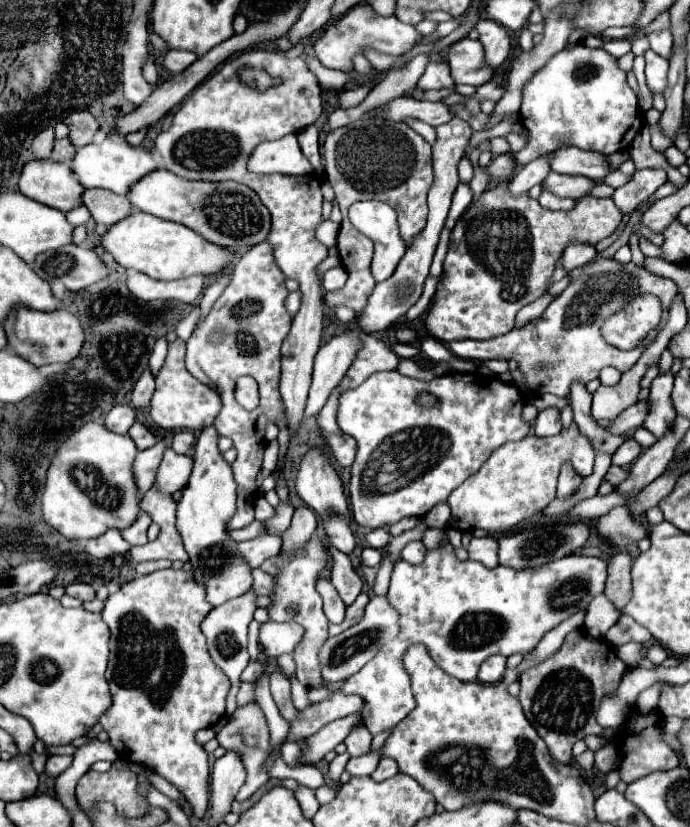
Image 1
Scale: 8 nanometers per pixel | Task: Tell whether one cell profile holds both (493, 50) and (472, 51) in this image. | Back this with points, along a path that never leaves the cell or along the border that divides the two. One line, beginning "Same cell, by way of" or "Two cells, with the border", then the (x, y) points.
Two cells, with the border (479, 40), (484, 48), (484, 63), (488, 65), (489, 68), (492, 68), (495, 71)

